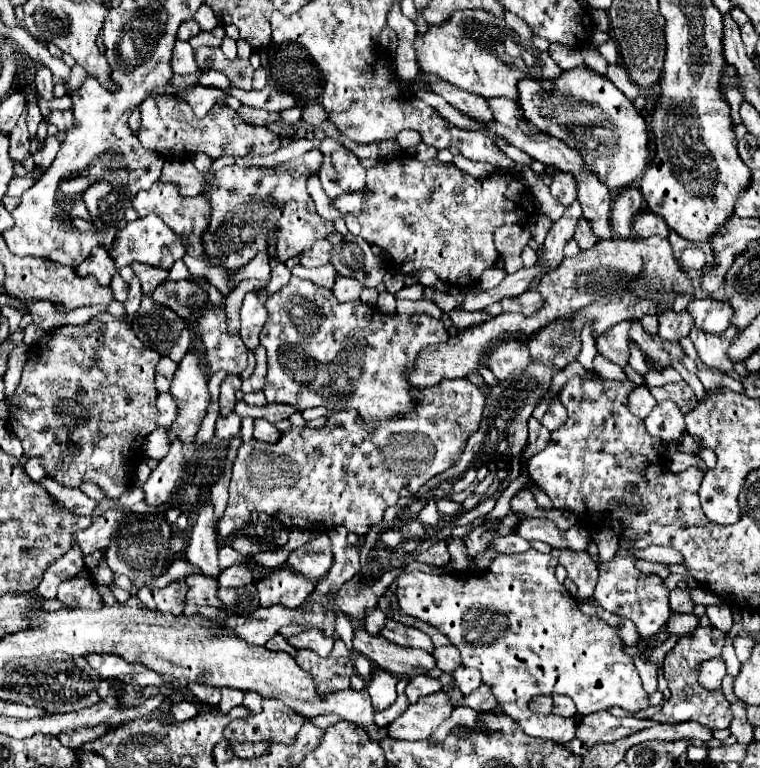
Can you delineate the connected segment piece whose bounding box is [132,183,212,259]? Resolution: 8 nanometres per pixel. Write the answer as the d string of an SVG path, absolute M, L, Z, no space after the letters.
M154 183L148 191L140 191L140 195L136 195L132 199L132 207L138 211L140 217L144 217L148 213L156 213L172 231L176 231L176 235L186 239L186 253L188 255L198 257L198 259L208 259L200 235L204 233L204 227L208 227L208 215L212 211L212 207L208 207L208 199L204 199L204 195L182 197L178 193L178 185Z

